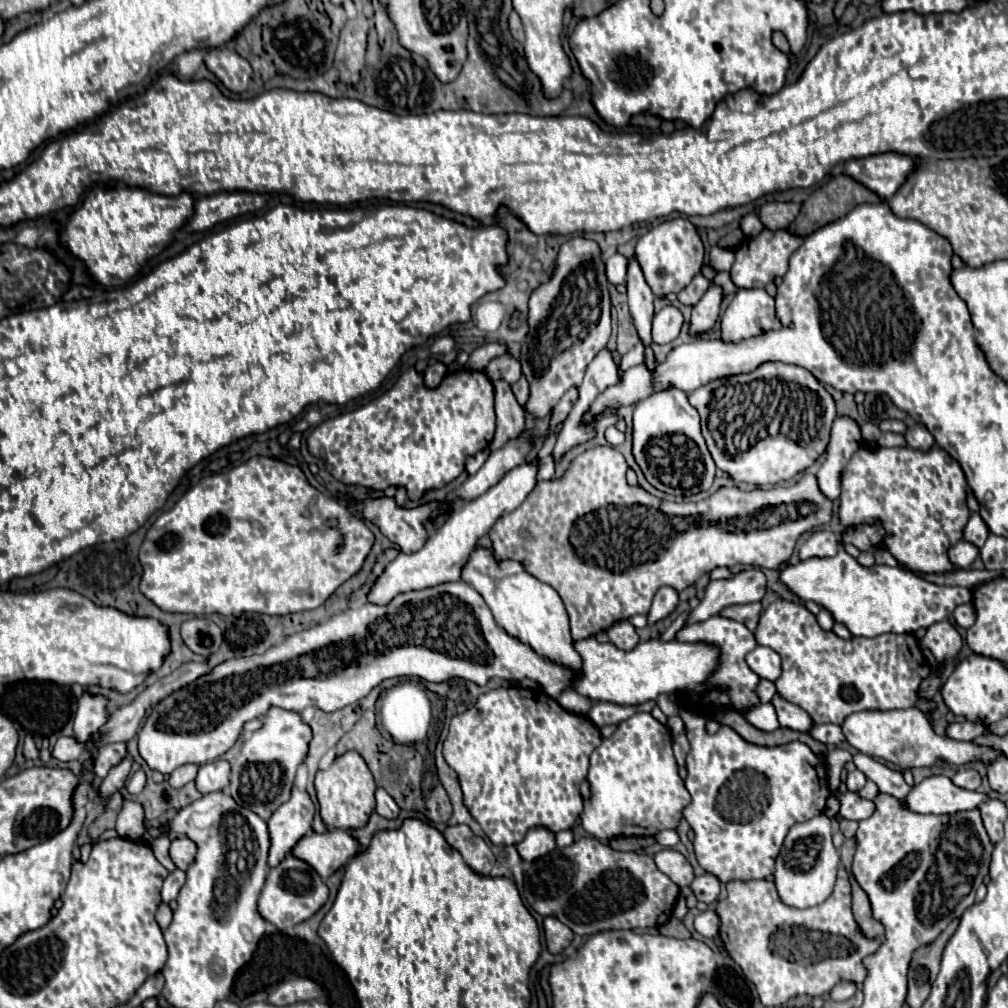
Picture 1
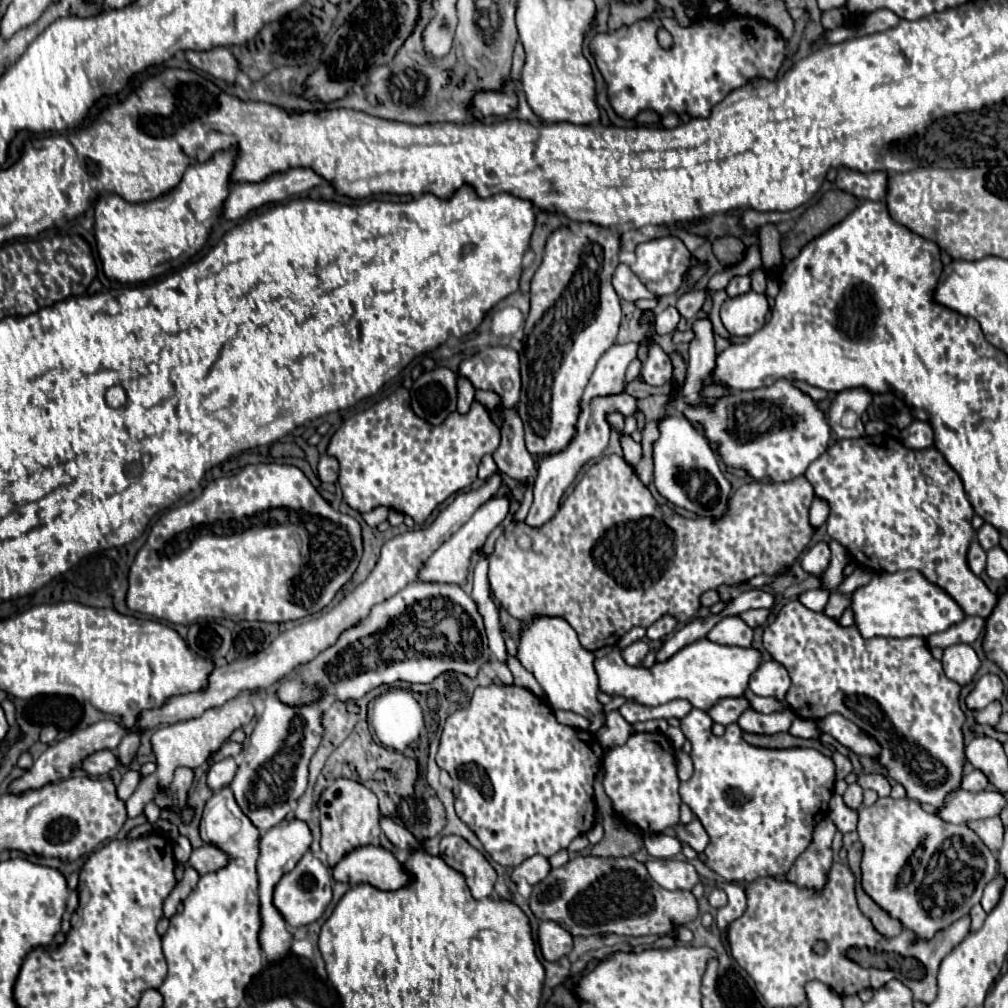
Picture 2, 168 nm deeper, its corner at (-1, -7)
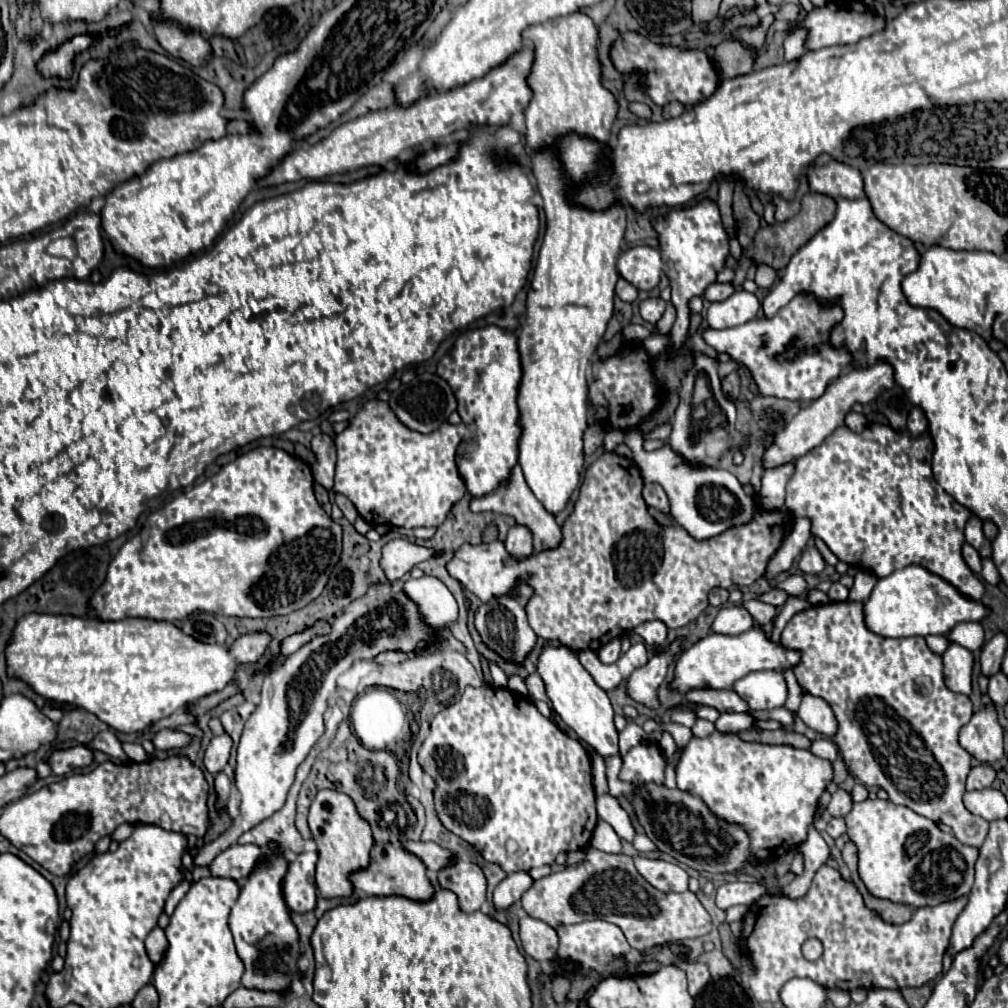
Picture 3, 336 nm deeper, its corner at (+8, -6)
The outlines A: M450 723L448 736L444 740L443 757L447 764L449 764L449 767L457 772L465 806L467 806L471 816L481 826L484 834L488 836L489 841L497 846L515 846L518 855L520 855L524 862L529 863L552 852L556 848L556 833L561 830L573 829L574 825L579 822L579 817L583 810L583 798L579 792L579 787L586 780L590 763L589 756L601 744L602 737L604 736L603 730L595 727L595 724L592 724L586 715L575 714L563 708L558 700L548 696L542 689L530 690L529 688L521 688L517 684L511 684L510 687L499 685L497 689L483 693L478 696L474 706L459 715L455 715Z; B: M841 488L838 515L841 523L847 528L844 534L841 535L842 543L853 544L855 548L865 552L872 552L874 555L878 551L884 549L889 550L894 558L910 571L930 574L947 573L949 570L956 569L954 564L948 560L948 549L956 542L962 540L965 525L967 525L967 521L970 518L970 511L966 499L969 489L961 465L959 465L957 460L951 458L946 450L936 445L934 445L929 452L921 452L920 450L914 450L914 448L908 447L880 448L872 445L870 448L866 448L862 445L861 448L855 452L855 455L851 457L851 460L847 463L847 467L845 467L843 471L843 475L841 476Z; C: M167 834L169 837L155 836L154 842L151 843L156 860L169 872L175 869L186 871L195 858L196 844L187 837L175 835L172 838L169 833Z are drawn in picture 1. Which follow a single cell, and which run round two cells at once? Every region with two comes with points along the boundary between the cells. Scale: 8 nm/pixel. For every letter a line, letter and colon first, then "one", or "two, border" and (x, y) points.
A: two, border (555, 833), (544, 825), (534, 825), (514, 845)
B: two, border (846, 527), (879, 520), (888, 534), (883, 540), (884, 548)
C: two, border (172, 838), (168, 848), (168, 855), (177, 868)

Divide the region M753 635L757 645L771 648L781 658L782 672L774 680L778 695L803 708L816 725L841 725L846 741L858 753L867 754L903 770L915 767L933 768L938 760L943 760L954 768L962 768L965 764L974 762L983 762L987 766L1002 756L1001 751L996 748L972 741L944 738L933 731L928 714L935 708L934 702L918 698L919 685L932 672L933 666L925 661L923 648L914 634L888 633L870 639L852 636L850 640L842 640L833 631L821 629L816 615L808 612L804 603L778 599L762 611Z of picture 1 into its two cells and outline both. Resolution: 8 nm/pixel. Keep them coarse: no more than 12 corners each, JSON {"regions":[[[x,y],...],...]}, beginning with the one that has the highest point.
{"regions":[[[804,603],[762,611],[778,695],[816,725],[918,698],[914,634],[842,640]],[[918,706],[862,710],[841,729],[858,753],[897,769],[1002,756],[939,736]]]}

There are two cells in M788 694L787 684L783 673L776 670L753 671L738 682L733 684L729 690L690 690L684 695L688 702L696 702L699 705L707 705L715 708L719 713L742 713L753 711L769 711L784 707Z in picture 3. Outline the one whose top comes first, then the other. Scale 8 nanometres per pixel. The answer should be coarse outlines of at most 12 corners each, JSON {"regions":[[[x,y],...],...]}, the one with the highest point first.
{"regions":[[[753,671],[732,690],[753,711],[784,707],[783,673]],[[690,690],[688,702],[719,713],[749,712],[735,690]]]}

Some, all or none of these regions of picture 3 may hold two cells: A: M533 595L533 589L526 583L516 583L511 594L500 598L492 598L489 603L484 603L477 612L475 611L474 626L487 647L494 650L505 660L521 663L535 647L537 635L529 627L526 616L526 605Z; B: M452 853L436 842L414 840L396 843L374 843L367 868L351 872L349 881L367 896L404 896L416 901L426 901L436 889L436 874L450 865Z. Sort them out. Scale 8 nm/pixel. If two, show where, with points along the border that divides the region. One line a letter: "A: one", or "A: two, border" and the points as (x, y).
A: one
B: two, border (399, 844), (412, 853), (425, 866), (425, 874), (434, 882)

